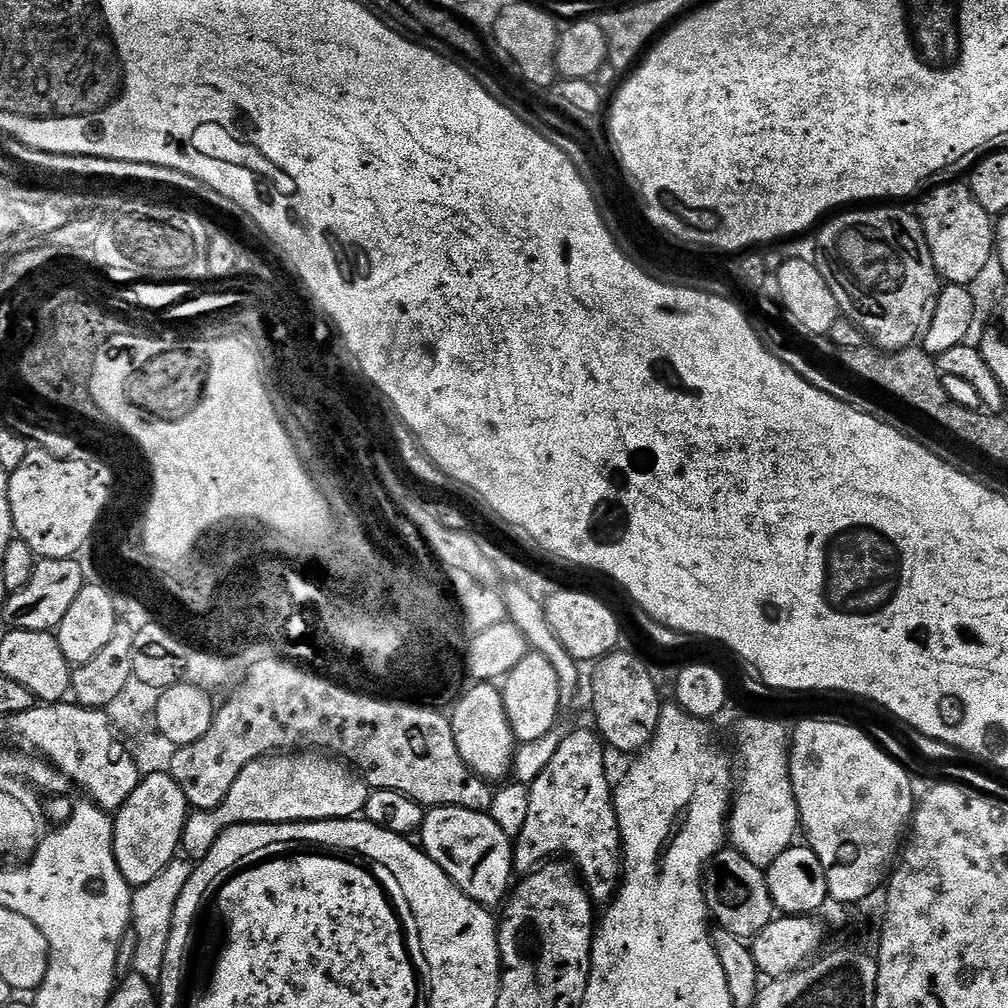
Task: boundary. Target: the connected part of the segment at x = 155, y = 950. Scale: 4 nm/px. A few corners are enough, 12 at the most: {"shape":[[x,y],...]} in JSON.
{"shape":[[174,859],[133,891],[135,975],[161,980],[174,910],[193,863]]}

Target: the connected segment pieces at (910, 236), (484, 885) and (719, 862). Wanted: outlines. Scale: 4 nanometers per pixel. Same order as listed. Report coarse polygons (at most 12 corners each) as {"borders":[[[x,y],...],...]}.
{"borders":[[[833,215],[818,267],[886,352],[921,339],[942,287],[919,219]],[[425,811],[422,851],[474,902],[499,905],[514,844],[488,812]],[[735,850],[704,869],[711,919],[745,942],[774,919],[765,869]]]}

